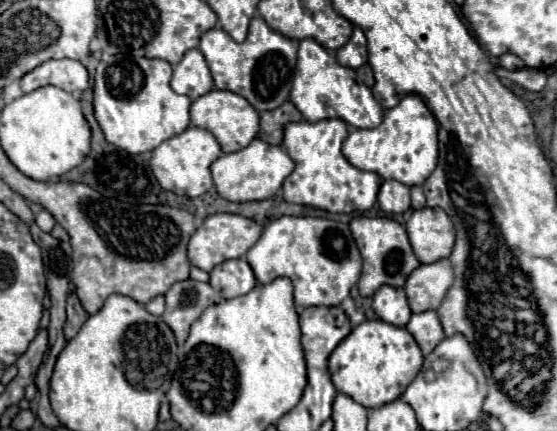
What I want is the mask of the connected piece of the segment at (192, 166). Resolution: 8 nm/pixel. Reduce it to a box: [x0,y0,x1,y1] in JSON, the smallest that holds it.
[150,126,222,196]

